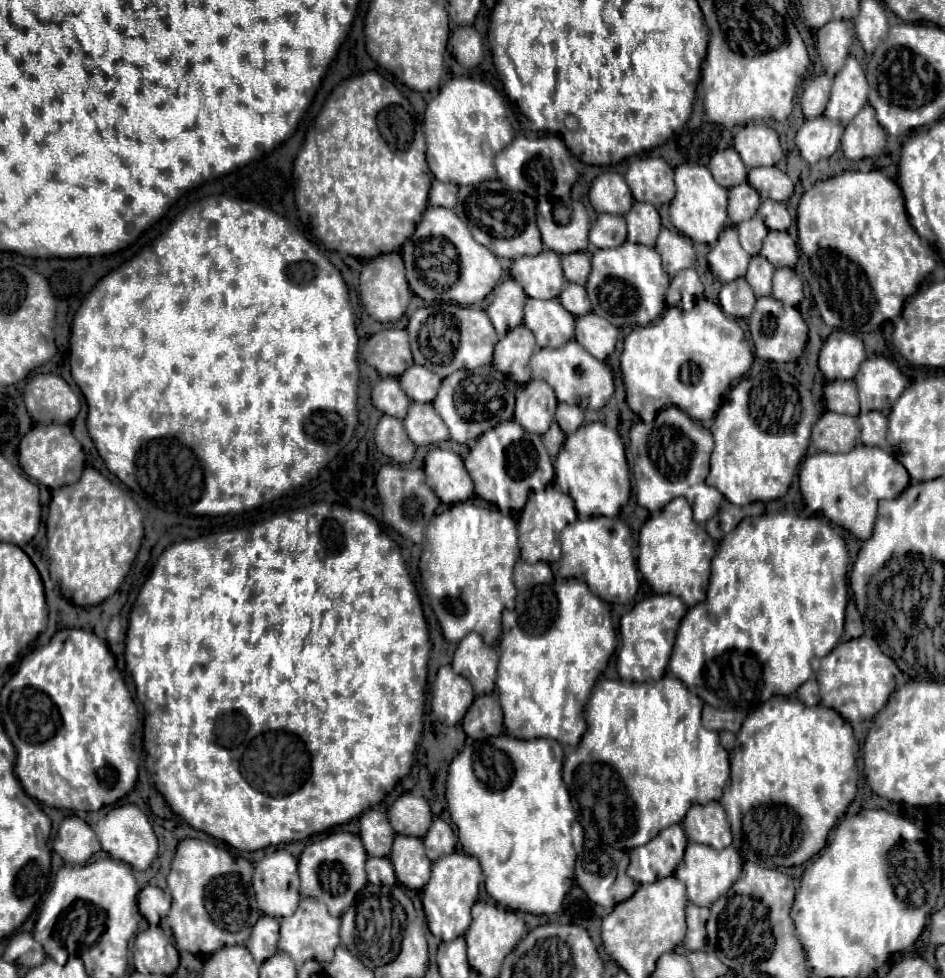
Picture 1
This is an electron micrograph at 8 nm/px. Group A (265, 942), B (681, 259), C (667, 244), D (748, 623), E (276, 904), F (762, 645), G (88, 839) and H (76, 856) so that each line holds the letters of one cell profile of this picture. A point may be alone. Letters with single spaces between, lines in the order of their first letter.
A
B C
D F
E
G H

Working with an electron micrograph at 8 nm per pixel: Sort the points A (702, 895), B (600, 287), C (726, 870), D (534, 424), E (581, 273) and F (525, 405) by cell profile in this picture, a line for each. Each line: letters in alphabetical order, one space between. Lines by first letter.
A C
B
D F
E

